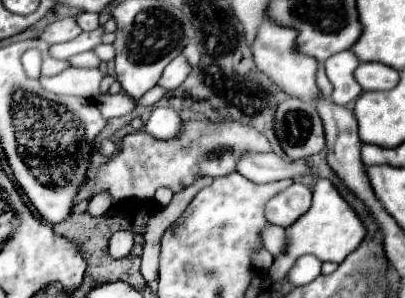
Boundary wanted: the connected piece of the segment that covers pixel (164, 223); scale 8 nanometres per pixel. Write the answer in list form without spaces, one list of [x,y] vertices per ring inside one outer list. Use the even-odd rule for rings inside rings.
[[[210,176],[196,180],[186,190],[174,194],[170,204],[151,215],[148,226],[146,226],[146,232],[144,232],[144,250],[142,250],[142,266],[140,266],[140,272],[142,272],[146,282],[150,282],[158,276],[158,256],[160,256],[162,234],[182,216],[184,208],[190,204],[190,200],[196,196],[196,192],[202,190],[210,182],[212,182]]]

